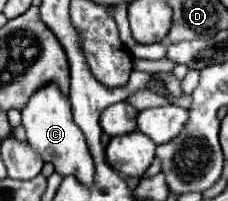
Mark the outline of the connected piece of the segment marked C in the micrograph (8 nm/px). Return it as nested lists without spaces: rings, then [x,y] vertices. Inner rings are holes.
[[[56,83],[42,85],[30,95],[28,103],[22,107],[22,125],[26,127],[28,143],[42,155],[44,161],[54,163],[60,175],[76,175],[86,185],[92,181],[94,175],[92,155],[88,151],[82,131],[72,119],[70,97],[64,95]]]

